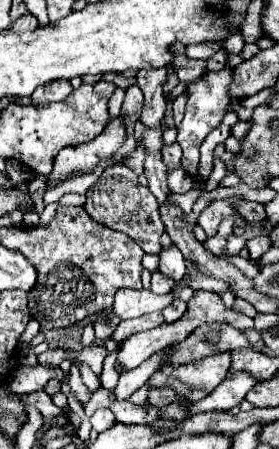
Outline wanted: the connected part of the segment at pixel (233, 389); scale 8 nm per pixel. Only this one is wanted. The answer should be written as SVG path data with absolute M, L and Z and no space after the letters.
M244 371L232 373L232 377L226 377L208 397L196 401L194 405L190 405L190 407L168 405L168 409L162 409L160 413L164 413L164 419L166 417L184 419L184 417L192 417L200 411L230 411L234 405L240 405L244 395L258 383L260 381L256 381L250 373L244 373Z

